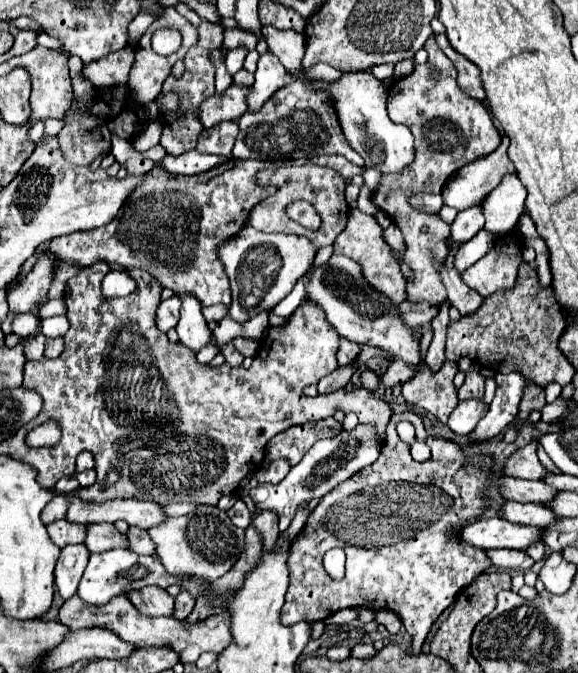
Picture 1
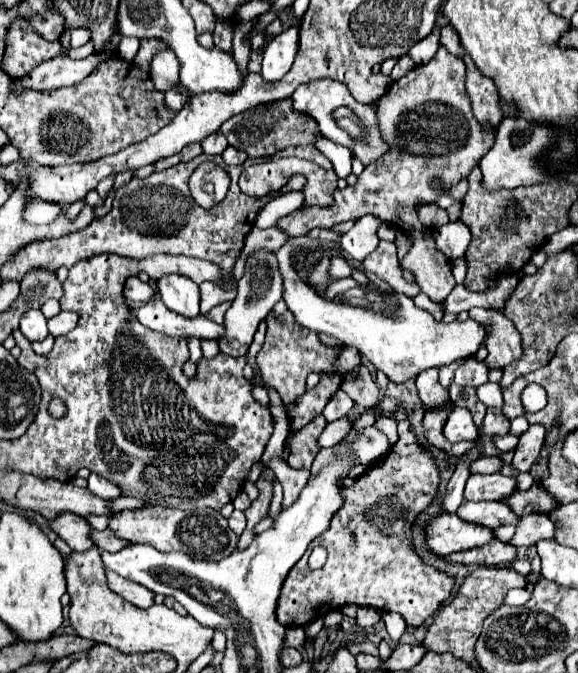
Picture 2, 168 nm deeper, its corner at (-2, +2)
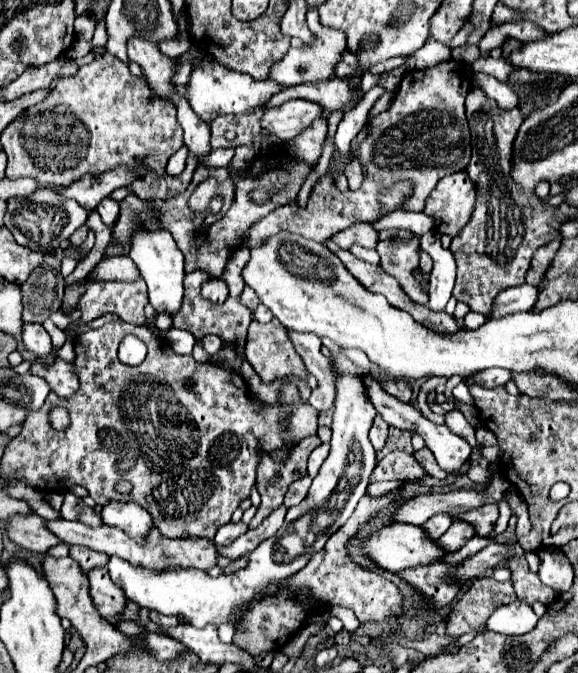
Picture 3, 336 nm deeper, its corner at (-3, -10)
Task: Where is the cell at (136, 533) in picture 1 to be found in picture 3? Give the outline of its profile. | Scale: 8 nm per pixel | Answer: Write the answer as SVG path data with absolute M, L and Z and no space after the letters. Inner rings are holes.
M72 546L68 554L70 554L72 560L76 560L76 564L78 564L84 572L88 572L88 570L92 570L92 568L96 568L96 566L106 566L106 564L108 564L108 556L106 556L106 554L102 554L102 552L92 552L92 550L88 550L88 548L76 548L76 546Z

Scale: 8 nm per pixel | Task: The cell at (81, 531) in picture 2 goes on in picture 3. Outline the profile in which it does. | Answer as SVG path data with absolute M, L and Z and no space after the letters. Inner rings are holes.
M36 514L14 516L6 522L6 534L14 544L42 554L60 542L52 532L48 532L48 528L44 526L44 518Z

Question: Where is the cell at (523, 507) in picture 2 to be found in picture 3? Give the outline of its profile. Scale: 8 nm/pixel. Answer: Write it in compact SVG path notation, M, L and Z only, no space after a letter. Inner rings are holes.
M484 504L480 508L472 508L472 510L464 512L464 516L456 516L456 518L476 526L476 536L486 536L494 528L494 522L498 520L498 506Z

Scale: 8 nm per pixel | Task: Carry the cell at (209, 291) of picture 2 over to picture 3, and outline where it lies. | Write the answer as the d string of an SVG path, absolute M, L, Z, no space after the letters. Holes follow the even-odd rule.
M249 286L244 287L244 290L240 297L240 302L253 311L256 306L260 303L257 294Z

